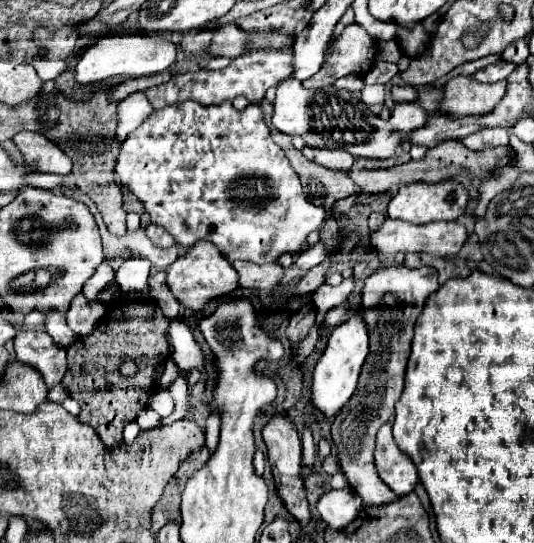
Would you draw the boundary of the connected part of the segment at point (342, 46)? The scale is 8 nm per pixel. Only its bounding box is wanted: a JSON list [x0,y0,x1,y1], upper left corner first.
[304,24,376,88]

